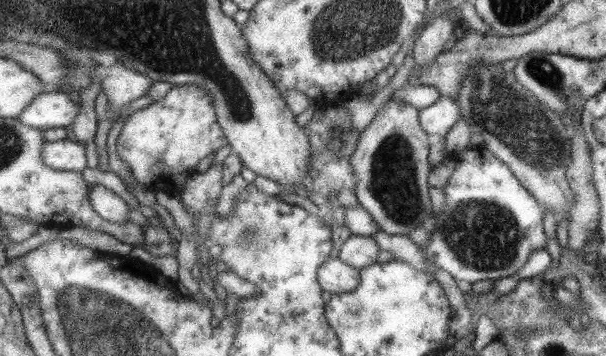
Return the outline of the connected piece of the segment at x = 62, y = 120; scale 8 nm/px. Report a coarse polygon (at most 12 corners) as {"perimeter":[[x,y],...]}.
{"perimeter":[[42,91],[17,119],[44,131],[70,128],[79,99]]}

